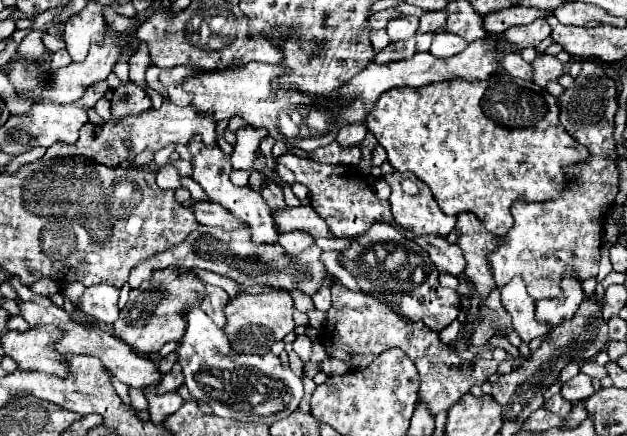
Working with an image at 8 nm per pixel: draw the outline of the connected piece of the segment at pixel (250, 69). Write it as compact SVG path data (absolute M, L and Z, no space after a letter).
M248 64L242 72L204 72L186 82L186 90L194 94L194 106L198 112L214 112L216 120L240 116L252 128L266 128L270 136L278 138L278 112L284 108L298 108L312 104L308 96L300 92L272 92L270 80L282 72L274 64Z

